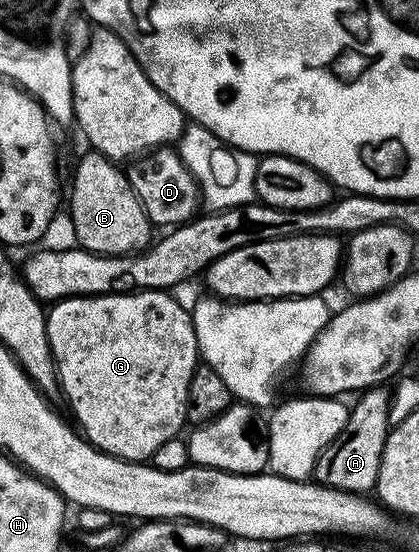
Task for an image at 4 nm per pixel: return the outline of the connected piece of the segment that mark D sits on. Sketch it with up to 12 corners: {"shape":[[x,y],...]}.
{"shape":[[175,148],[135,158],[126,172],[153,226],[185,225],[200,186]]}

